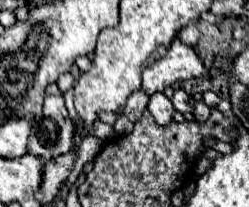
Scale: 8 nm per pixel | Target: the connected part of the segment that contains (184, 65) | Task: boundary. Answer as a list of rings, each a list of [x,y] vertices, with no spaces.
[[[175,40],[163,58],[159,58],[153,66],[143,70],[143,86],[141,90],[147,96],[153,96],[155,92],[163,92],[167,86],[175,82],[183,82],[189,78],[199,78],[207,70],[201,62],[201,58],[195,54],[193,46],[187,46],[179,40]]]

